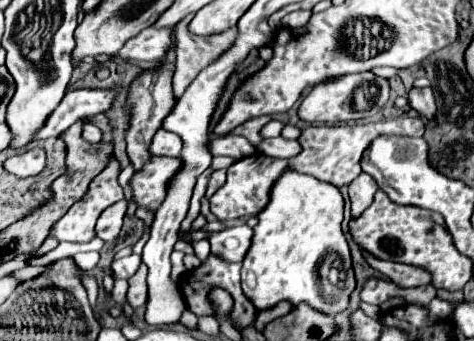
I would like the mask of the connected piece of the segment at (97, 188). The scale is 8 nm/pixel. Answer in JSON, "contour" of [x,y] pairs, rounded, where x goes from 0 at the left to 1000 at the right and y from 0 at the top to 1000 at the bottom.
{"contour":[[[236,460],[228,490],[219,496],[219,507],[211,507],[194,531],[177,584],[169,584],[165,595],[156,595],[143,613],[143,625],[110,666],[105,689],[122,695],[127,707],[198,701],[198,689],[203,689],[198,666],[203,666],[211,625],[262,578],[257,548],[249,543],[249,507],[253,507],[253,484]]]}

